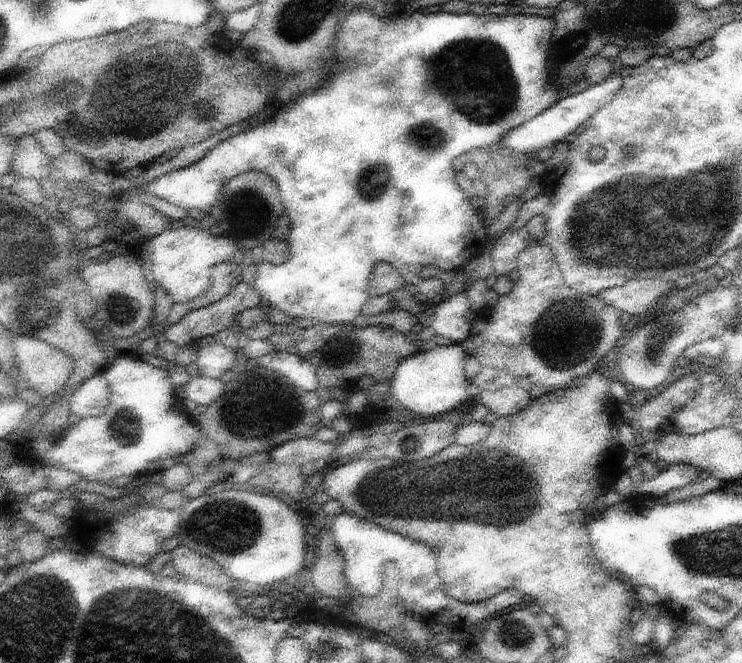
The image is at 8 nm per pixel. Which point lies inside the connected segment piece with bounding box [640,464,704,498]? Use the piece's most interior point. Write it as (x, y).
(678, 476)

